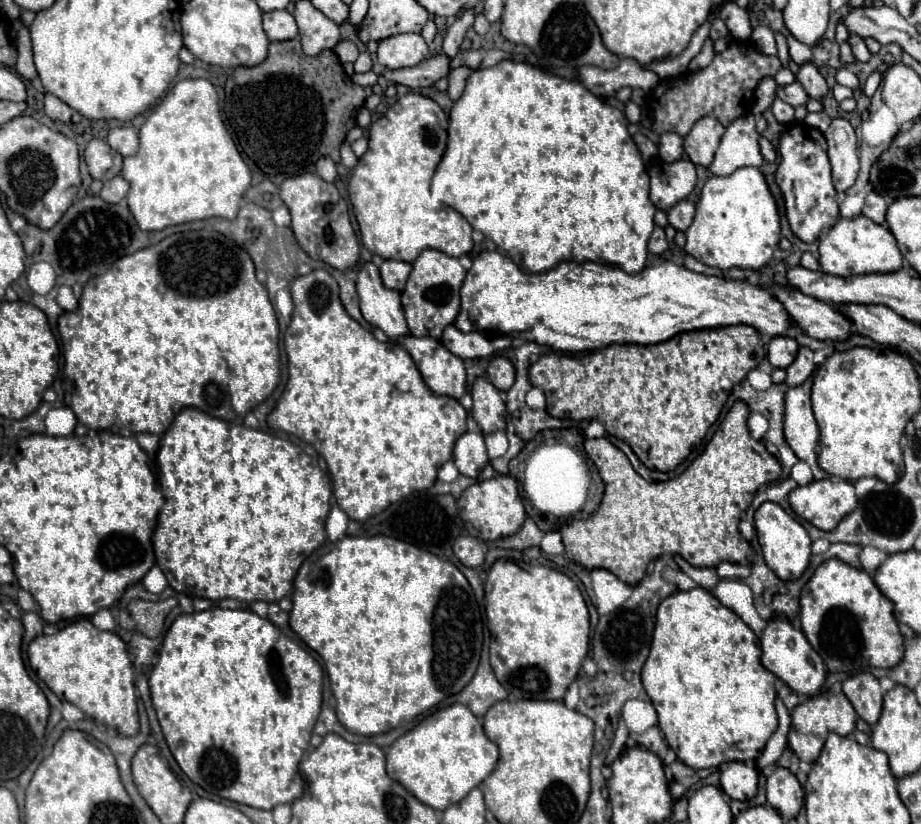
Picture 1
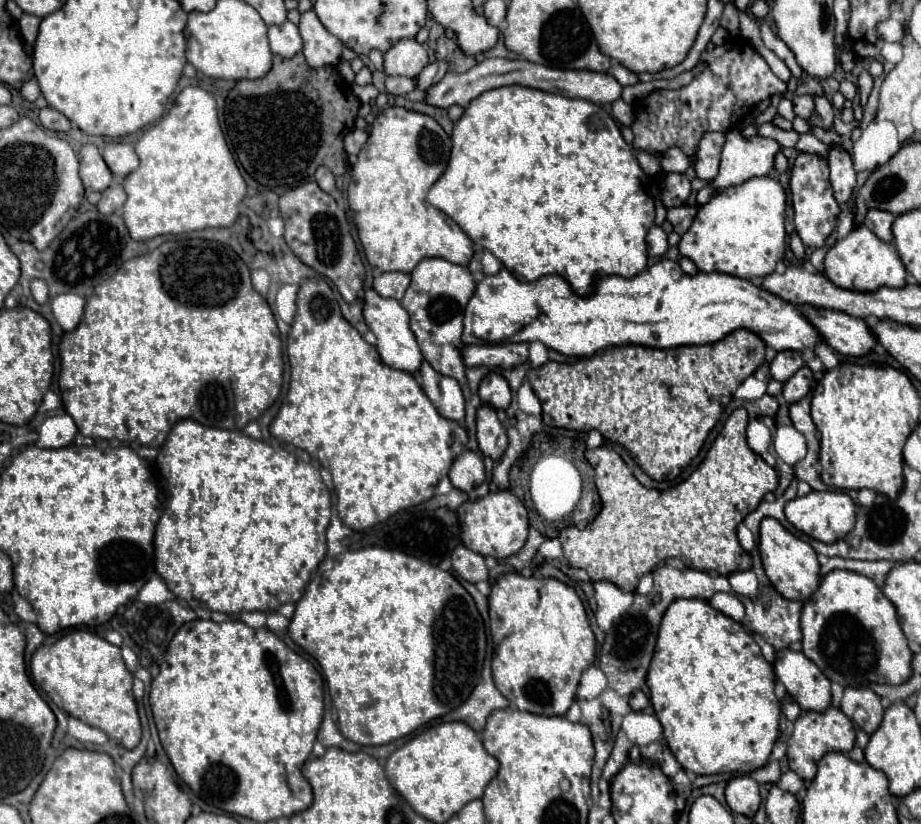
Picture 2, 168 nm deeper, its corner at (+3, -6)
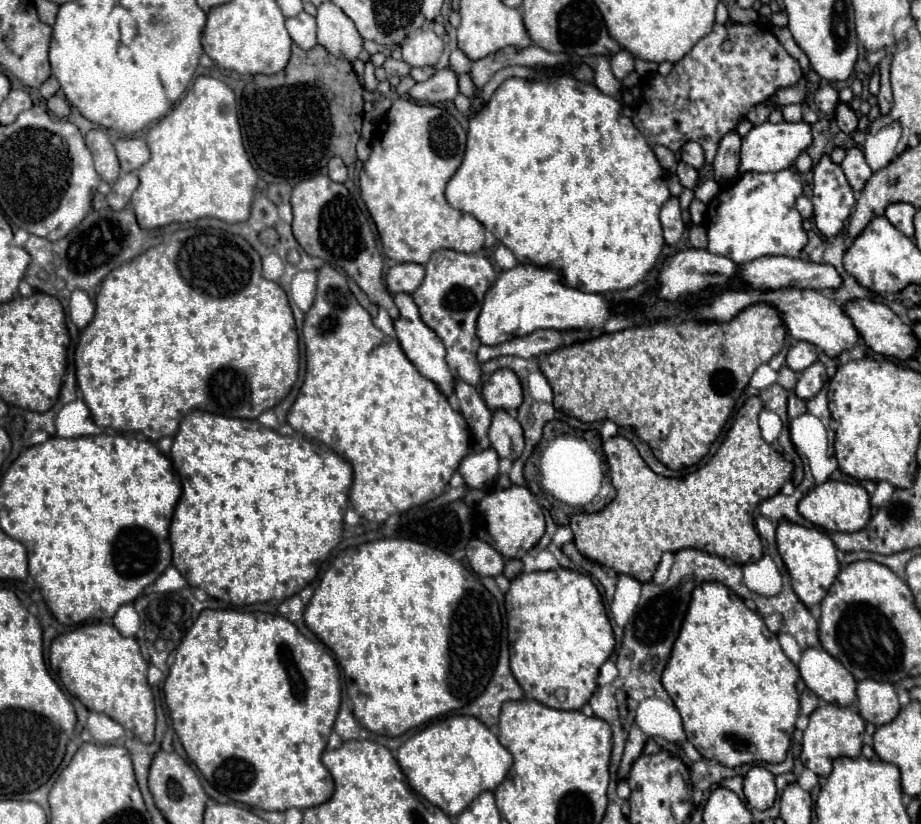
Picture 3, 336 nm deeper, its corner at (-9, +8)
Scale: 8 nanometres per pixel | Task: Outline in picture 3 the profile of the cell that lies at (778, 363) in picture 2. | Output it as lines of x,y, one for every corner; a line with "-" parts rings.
796,342
786,356
786,366
790,366
794,372
802,372
810,364
814,364
818,358
816,346
810,342

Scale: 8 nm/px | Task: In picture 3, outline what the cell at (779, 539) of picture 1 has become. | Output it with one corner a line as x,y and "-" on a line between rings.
780,520
778,528
776,528
776,544
778,544
778,552
790,572
794,592
800,596
800,600
808,608
812,608
814,604
820,604
820,600
826,596
828,588
832,586
832,580
840,572
840,564
836,558
836,546
832,544
830,536
818,528
806,528
806,526
794,524
790,520

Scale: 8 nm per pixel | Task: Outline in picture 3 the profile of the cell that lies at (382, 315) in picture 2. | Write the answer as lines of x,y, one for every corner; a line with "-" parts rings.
396,294
394,296
394,304
396,308
400,310
400,316
394,320
394,330
396,330
396,336
400,340
400,346
404,350
404,354
408,356
408,360
418,368
418,372
426,378
430,378
434,384
438,384
438,388
442,390
444,396
448,396
452,392
452,386
454,386
454,376
444,360
446,356
446,350
444,350
444,344
440,344
440,338
436,336
436,332
432,332
432,328
428,328
428,324
422,322
420,318
420,312
416,308
416,302
412,300
410,294

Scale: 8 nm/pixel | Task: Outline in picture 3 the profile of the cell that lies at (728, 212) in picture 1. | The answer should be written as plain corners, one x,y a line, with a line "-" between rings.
792,168
766,174
746,172
730,188
724,186
708,204
704,220
708,252
728,256
738,266
762,256
798,258
808,242
802,228
802,218
796,210
798,196
802,196
802,180

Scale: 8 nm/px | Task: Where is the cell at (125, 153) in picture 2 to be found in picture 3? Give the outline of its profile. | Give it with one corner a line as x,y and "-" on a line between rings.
118,138
114,142
122,172
136,172
152,156
144,138

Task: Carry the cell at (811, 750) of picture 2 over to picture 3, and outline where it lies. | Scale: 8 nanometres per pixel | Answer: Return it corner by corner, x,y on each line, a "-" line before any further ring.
822,704
810,714
810,724
804,730
800,760
818,776
832,772
832,756
858,756
864,738
864,718
848,706

